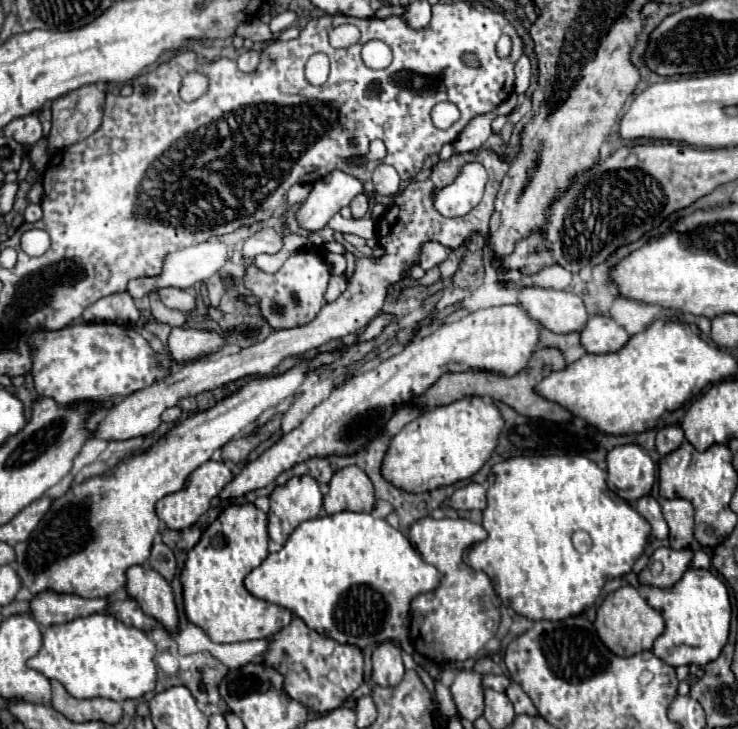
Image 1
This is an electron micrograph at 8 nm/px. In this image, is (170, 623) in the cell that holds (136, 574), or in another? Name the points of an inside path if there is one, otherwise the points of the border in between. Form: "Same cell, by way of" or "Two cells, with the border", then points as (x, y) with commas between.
Same cell, by way of (144, 604)

